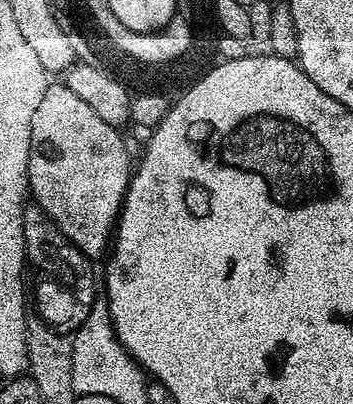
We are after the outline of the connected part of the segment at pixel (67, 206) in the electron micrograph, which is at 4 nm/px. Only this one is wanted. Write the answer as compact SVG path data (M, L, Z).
M50 84L43 92L43 100L39 100L39 108L35 108L35 116L31 116L31 152L29 153L29 193L32 201L51 216L51 220L63 232L68 242L73 243L86 259L93 260L101 253L104 255L110 249L111 239L117 229L117 218L121 214L121 207L125 205L125 193L129 187L131 177L131 161L124 147L125 138L122 131L116 126L107 124L107 120L101 119L85 101L79 100L71 88L64 84Z

